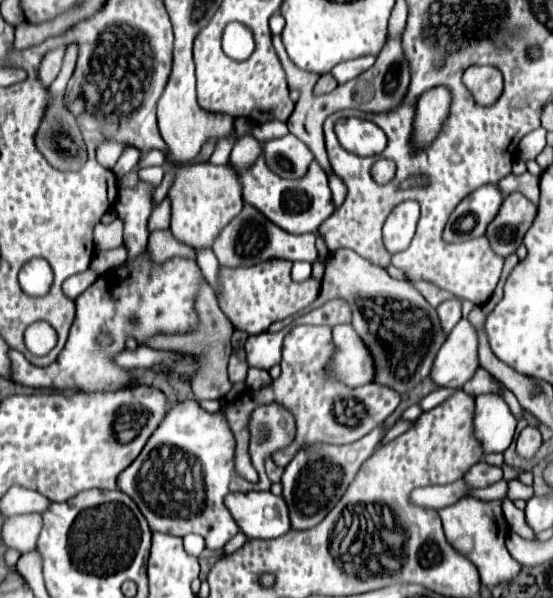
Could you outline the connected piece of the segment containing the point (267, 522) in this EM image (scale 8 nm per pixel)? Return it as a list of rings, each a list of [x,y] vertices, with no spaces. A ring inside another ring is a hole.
[[[235,492],[225,498],[225,506],[247,538],[269,540],[291,530],[287,504],[273,492]]]

